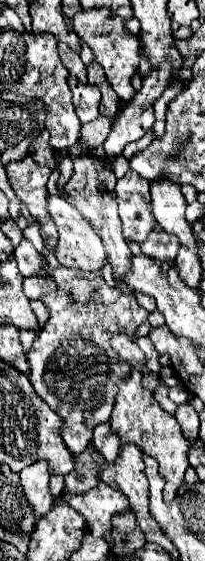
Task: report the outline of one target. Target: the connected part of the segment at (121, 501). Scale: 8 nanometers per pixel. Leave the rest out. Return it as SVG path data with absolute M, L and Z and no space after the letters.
M103 482L83 494L69 496L63 490L61 496L73 510L77 510L87 520L91 534L103 536L105 540L109 540L109 520L113 512L123 512L125 508L129 508L129 500L125 500L125 494Z

